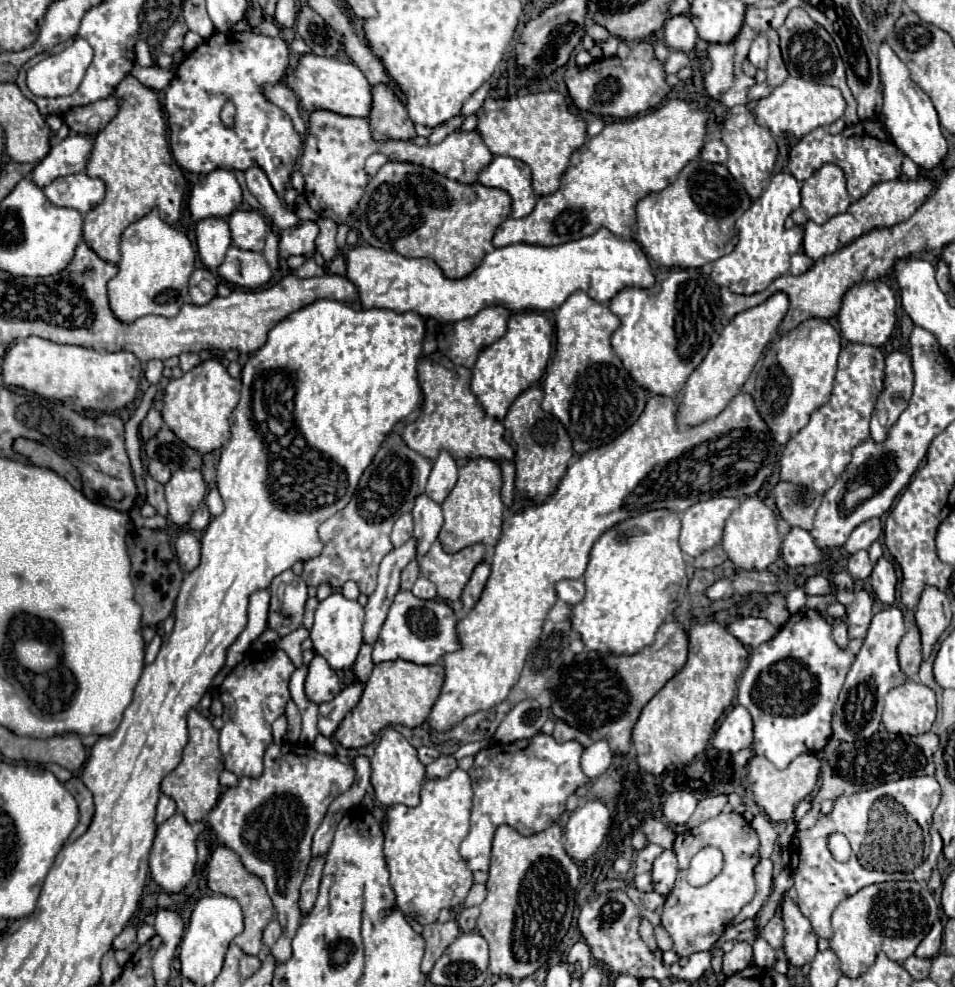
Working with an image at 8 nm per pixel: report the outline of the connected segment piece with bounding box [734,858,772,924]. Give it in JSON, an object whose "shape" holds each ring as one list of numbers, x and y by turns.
{"shape":[[762,858,754,870,754,876,756,876,756,882,758,882,758,890,756,890,756,896,752,898,752,902,742,908,742,912,734,918,734,924,750,918,750,916,756,916,760,906,770,898,772,894,772,860,770,858]]}

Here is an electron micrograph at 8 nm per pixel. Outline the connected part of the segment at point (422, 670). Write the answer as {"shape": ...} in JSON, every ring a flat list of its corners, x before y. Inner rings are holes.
{"shape":[[392,660,392,662,380,662,374,666,370,678,364,684,364,694,356,706,354,712,350,712,340,728,336,730,336,738,344,748,362,748,368,746,376,740,376,736,380,734,382,728,386,726,394,726,394,724,402,724,408,728,416,728,420,726,438,694,444,682,444,668,442,664,428,664,428,666,420,666,414,662,406,662,406,660]]}

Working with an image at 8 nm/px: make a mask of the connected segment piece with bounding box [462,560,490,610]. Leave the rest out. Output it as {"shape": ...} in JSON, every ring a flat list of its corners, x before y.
{"shape":[[484,560,474,568,474,572,472,572,472,576,470,576,470,580,462,592,462,602,464,602,466,610,470,610,476,604,476,600,480,598,488,576,490,576,490,564]]}

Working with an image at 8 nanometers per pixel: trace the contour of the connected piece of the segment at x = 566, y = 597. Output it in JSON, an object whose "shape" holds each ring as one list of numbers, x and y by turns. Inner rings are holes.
{"shape":[[560,580,556,582,556,592,566,604,578,604,584,598,584,580]]}

